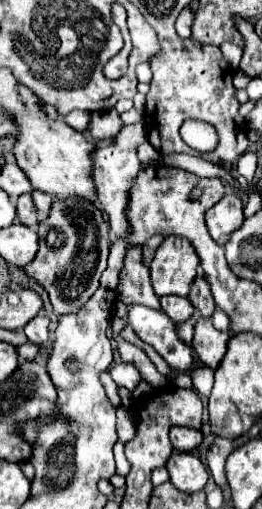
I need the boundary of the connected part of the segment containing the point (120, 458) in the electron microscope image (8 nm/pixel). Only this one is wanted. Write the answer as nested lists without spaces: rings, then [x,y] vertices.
[[[123,442],[115,444],[115,460],[117,460],[117,474],[127,476],[129,474],[129,462],[127,462],[127,458],[123,454]]]

